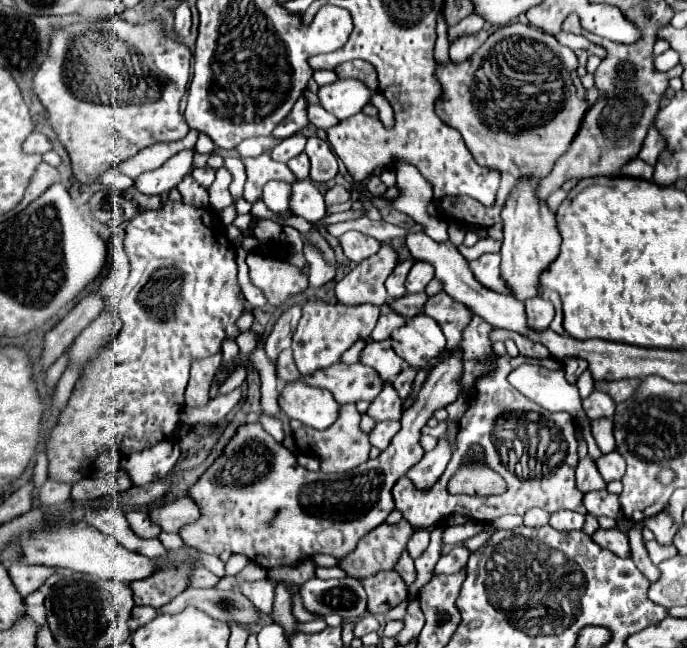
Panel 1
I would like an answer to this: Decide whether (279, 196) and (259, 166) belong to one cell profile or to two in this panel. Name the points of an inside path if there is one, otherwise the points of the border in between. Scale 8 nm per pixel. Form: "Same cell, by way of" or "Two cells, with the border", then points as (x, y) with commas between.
Two cells, with the border (261, 200), (264, 185), (266, 185), (268, 181), (278, 180), (284, 183), (289, 183), (292, 186)

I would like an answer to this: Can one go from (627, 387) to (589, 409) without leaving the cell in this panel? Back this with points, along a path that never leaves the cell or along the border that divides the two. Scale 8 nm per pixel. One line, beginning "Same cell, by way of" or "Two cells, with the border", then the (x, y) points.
Two cells, with the border (596, 390), (608, 393), (612, 397), (612, 399), (614, 399), (616, 405)

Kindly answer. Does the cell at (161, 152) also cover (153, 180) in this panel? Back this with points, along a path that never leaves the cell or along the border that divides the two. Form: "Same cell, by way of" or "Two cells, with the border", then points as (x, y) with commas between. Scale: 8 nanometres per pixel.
Two cells, with the border (135, 180), (142, 173), (159, 169), (170, 157), (177, 155), (180, 151), (194, 150)

